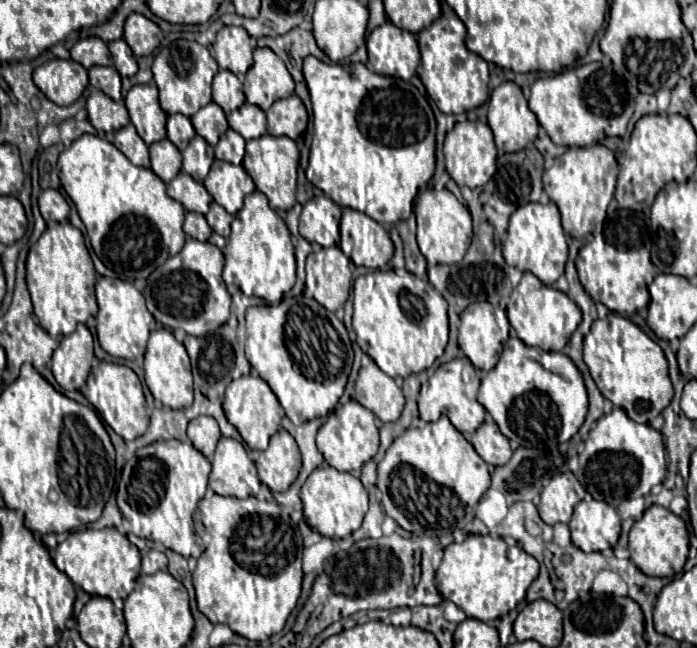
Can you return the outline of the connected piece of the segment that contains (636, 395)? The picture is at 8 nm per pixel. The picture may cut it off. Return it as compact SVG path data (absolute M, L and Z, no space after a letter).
M619 314L595 320L583 342L583 358L601 394L611 400L615 408L623 408L631 420L649 424L669 406L673 384L667 370L667 358L663 350L631 320Z

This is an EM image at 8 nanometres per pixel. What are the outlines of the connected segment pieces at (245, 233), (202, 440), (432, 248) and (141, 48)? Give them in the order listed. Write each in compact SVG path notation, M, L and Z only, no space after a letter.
M255 190L245 198L243 208L231 222L231 236L223 248L225 284L235 284L245 296L259 296L269 304L277 304L295 284L295 254L291 234L283 218L269 208L267 196Z
M197 416L189 422L189 428L187 428L187 436L191 440L191 444L205 456L205 458L213 458L213 452L215 452L215 446L221 438L221 432L219 432L219 424L211 418L211 416Z
M425 190L415 200L417 244L429 264L455 264L471 244L471 214L449 190Z
M131 14L125 20L123 38L135 56L149 56L161 42L161 28L141 14Z

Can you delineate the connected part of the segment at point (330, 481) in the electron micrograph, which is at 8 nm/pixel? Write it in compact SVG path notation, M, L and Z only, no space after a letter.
M321 466L311 472L301 488L301 502L307 524L329 538L343 538L353 534L369 510L369 495L361 480L353 478L349 472L337 472L329 466Z

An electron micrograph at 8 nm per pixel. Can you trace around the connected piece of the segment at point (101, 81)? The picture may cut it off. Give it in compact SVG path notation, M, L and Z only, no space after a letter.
M93 66L89 70L89 84L105 92L111 100L121 100L121 78L113 66Z

